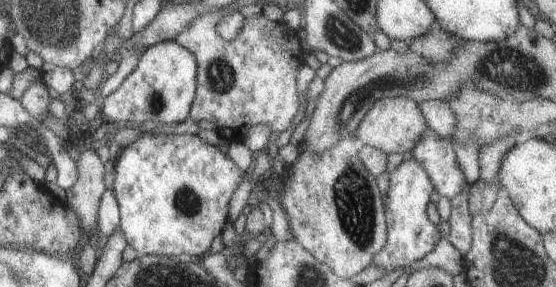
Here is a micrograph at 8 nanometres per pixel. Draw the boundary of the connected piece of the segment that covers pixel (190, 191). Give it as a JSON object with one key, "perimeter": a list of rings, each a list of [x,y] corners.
{"perimeter":[[[145,133],[121,150],[114,166],[113,192],[120,210],[120,228],[127,245],[135,248],[139,255],[164,255],[196,261],[210,253],[211,244],[222,234],[225,222],[234,218],[230,214],[229,203],[245,176],[245,172],[237,168],[228,154],[223,154],[219,147],[207,144],[195,134]]]}

